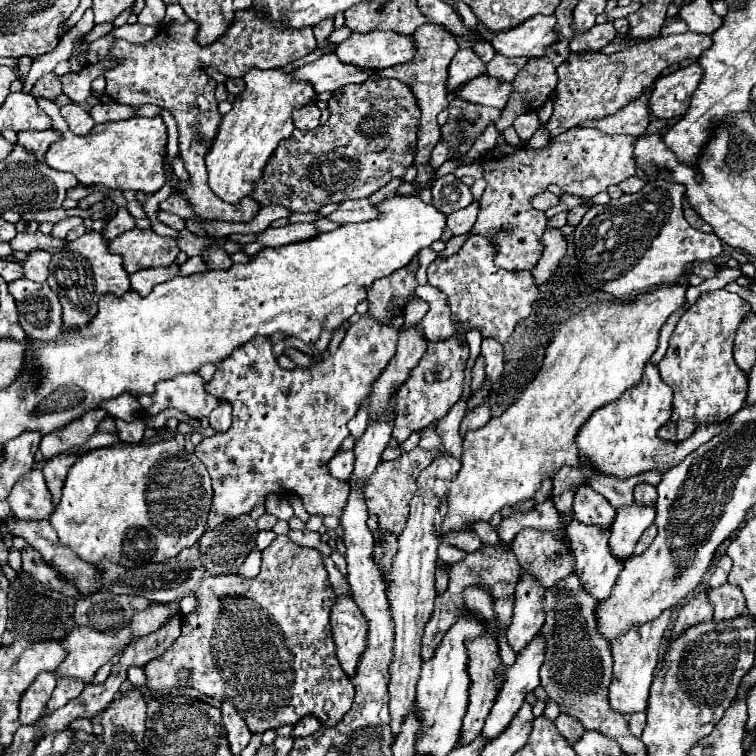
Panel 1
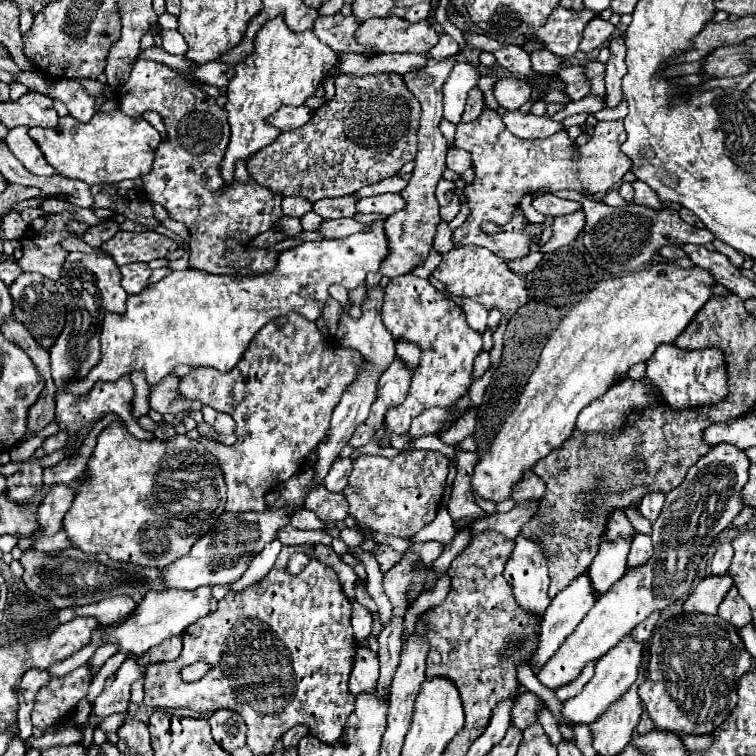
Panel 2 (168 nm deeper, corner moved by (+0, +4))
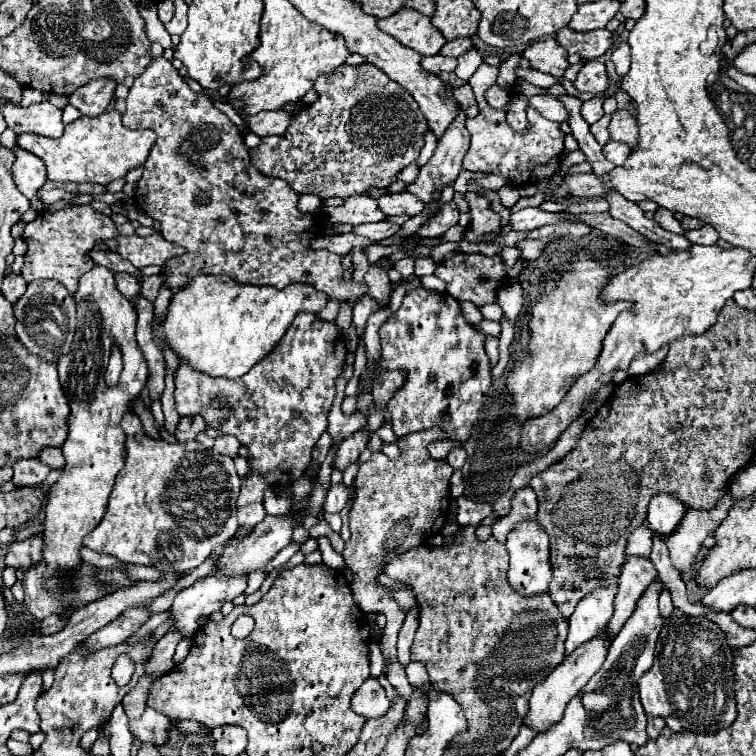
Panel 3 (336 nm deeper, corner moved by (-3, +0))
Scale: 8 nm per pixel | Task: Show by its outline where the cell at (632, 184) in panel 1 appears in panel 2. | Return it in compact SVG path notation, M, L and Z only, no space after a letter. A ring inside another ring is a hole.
M635 180L635 182L633 182L633 188L635 188L635 202L637 202L637 204L643 204L643 206L647 206L647 208L663 208L663 204L659 202L657 194L655 194L647 184Z

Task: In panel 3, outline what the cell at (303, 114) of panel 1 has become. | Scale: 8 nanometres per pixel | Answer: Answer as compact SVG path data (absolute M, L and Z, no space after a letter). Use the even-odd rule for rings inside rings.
M274 110L274 112L260 112L258 116L248 116L248 128L256 136L284 136L290 122L292 122L292 112L284 110Z

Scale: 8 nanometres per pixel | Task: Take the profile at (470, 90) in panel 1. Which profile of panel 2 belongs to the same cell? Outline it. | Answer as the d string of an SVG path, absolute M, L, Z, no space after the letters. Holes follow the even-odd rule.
M517 76L499 78L495 84L495 98L505 110L517 110L531 100L531 84Z

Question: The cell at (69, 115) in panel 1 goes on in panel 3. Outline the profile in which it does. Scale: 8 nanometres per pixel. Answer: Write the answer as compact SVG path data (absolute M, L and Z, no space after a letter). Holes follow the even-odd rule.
M98 78L80 86L74 94L70 94L68 102L78 108L84 116L98 116L106 110L110 100L114 98L114 80Z

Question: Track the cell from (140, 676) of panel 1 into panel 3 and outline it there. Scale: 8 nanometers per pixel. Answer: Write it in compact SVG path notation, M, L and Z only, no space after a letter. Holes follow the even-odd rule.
M146 708L142 718L130 722L130 732L140 742L152 742L154 746L166 744L168 730L170 730L170 720L166 720L166 716L154 712L152 708Z

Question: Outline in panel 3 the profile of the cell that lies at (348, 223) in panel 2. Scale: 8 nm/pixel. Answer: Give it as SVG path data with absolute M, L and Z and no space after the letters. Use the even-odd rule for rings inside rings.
M374 222L374 224L356 224L356 226L352 226L352 234L370 238L372 242L382 242L384 238L390 238L398 230L400 230L400 226L390 224L390 222Z

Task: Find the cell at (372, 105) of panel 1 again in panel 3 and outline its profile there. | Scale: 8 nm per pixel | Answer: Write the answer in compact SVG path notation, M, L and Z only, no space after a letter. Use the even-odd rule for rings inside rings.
M342 64L334 70L334 76L318 80L316 92L320 96L318 102L308 108L302 106L302 110L294 114L294 124L290 124L286 136L266 136L256 148L250 148L250 160L264 176L284 180L298 194L316 194L322 200L348 198L364 194L370 188L390 186L406 166L418 160L424 146L424 134L428 132L426 118L416 100L382 70L372 64Z

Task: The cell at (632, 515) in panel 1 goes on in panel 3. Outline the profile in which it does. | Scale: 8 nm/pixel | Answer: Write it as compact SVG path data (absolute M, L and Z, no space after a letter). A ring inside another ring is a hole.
M616 584L608 588L596 588L578 602L574 614L568 618L570 632L566 638L566 654L578 648L578 644L590 640L590 636L596 636L608 624L614 612L616 590Z

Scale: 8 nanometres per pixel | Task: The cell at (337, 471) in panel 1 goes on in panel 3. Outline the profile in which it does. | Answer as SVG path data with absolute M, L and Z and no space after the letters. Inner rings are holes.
M342 482L342 484L332 484L324 502L324 512L340 512L350 496L350 488Z

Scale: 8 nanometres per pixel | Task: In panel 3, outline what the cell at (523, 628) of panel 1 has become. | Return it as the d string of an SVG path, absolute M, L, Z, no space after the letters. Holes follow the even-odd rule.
M522 522L516 524L514 530L508 534L506 550L510 554L510 568L508 568L508 582L514 588L514 592L522 596L534 596L548 592L548 584L552 580L552 566L550 566L550 538L540 528L540 524L534 522Z

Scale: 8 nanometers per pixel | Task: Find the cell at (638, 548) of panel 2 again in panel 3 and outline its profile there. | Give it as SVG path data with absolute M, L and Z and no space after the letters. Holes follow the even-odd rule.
M642 556L626 558L618 578L618 592L614 598L614 616L610 618L610 624L608 624L610 636L618 634L618 628L622 628L622 624L630 618L638 598L654 582L656 576L658 572L654 564L650 564L650 558L642 558Z

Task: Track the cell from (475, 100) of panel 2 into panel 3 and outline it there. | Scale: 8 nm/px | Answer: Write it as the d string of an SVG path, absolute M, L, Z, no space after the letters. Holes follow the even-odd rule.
M462 84L460 88L454 88L454 96L456 96L456 102L462 106L462 110L466 112L468 118L478 116L478 104L476 104L476 98L474 98L470 84Z

